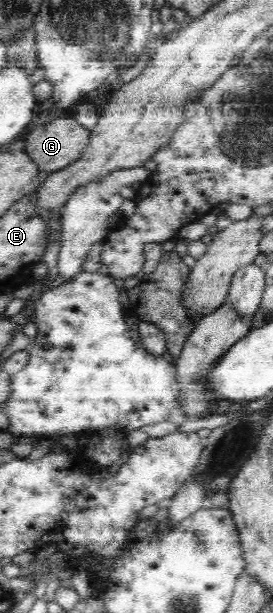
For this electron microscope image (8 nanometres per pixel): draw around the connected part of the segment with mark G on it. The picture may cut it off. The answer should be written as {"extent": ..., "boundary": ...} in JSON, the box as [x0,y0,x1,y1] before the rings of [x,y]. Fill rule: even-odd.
{"extent":[25,117,91,171],"boundary":[[[72,117],[55,118],[29,134],[25,152],[41,171],[61,171],[81,158],[91,133]]]}

